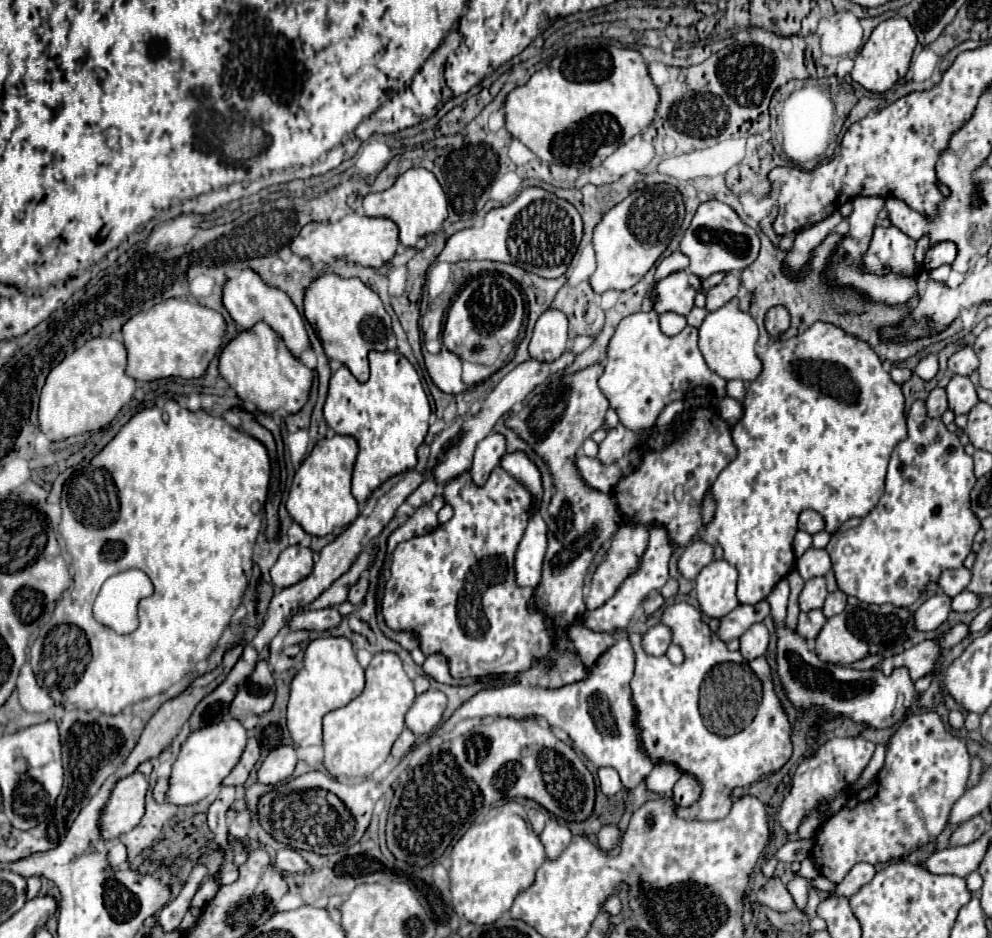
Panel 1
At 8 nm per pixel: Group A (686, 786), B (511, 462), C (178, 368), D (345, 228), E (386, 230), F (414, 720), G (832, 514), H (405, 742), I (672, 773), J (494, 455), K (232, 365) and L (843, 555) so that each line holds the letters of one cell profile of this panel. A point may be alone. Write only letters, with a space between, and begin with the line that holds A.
A
B
C
D E
F
G
H
I
J
K
L

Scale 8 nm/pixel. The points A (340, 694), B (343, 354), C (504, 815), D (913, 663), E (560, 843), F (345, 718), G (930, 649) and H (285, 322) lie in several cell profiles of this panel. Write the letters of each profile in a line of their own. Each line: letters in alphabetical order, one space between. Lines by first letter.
A
B
C
D G
E
F
H

